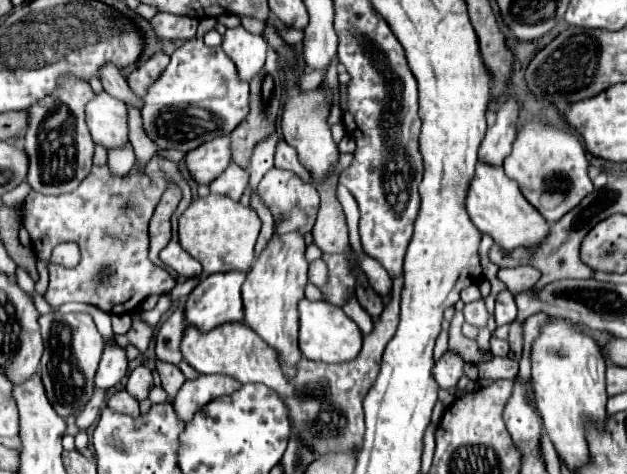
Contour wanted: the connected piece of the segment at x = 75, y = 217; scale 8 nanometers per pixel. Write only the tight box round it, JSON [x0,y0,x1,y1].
[25,153,201,315]

